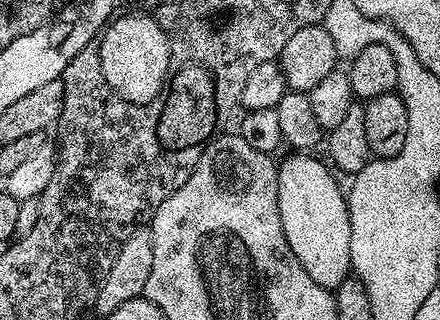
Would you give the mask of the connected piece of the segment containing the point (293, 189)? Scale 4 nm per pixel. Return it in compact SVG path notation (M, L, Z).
M293 153L290 156L277 168L277 200L287 245L291 245L311 281L336 289L351 271L351 221L346 192L333 180L334 172L324 162L312 159L312 154Z

